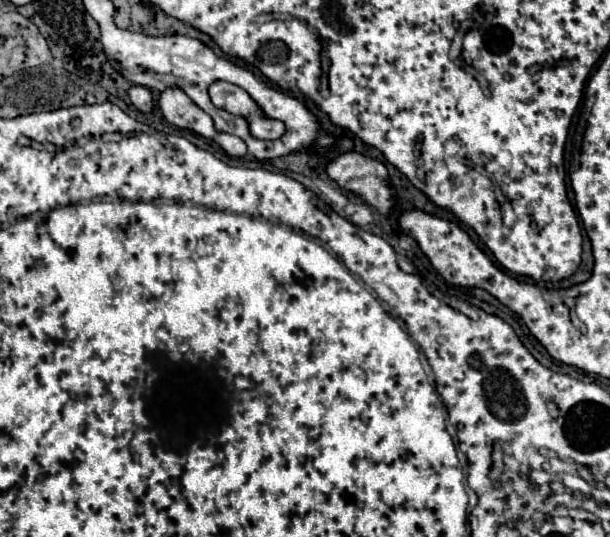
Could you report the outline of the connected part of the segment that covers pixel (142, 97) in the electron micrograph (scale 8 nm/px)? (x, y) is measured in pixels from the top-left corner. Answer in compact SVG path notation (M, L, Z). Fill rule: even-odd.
M134 85L134 87L130 87L128 95L130 95L132 105L134 105L138 111L142 111L142 113L152 113L152 109L154 109L156 103L154 103L154 95L152 95L150 89L140 87L140 85Z

